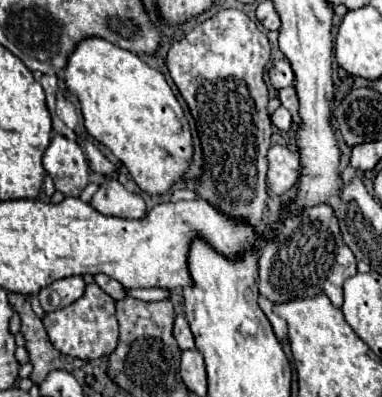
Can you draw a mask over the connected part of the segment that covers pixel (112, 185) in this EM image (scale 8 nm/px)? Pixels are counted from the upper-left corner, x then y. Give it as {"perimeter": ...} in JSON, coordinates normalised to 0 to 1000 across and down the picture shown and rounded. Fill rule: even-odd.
{"perimeter":[[[296,448],[259,469],[238,519],[275,544],[306,549],[374,549],[385,534],[374,499],[353,484],[338,484],[317,458]]]}

